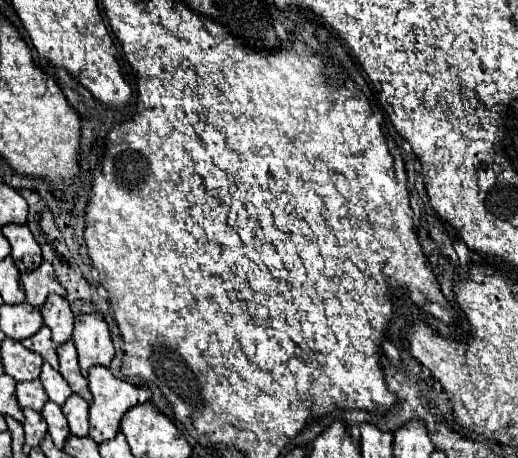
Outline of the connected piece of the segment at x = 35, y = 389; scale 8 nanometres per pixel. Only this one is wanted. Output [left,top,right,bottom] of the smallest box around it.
[16,379,48,411]

